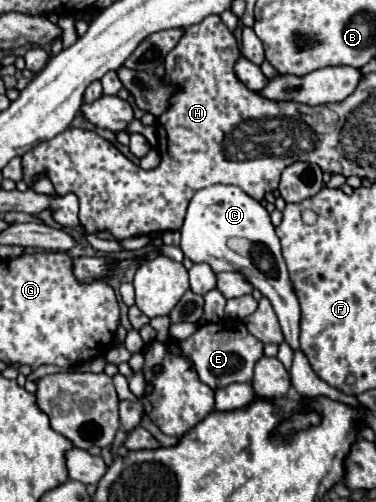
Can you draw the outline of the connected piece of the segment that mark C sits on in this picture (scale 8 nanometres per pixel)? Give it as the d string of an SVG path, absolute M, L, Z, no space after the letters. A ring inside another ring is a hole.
M214 184L202 188L188 204L180 234L180 248L184 256L190 256L192 262L204 262L214 272L240 272L254 288L258 288L262 296L270 300L280 320L284 340L292 350L298 350L300 304L292 292L292 282L288 280L288 270L280 252L280 240L270 222L270 214L258 200L248 196L240 186L232 184ZM230 238L240 238L240 252L228 246Z

